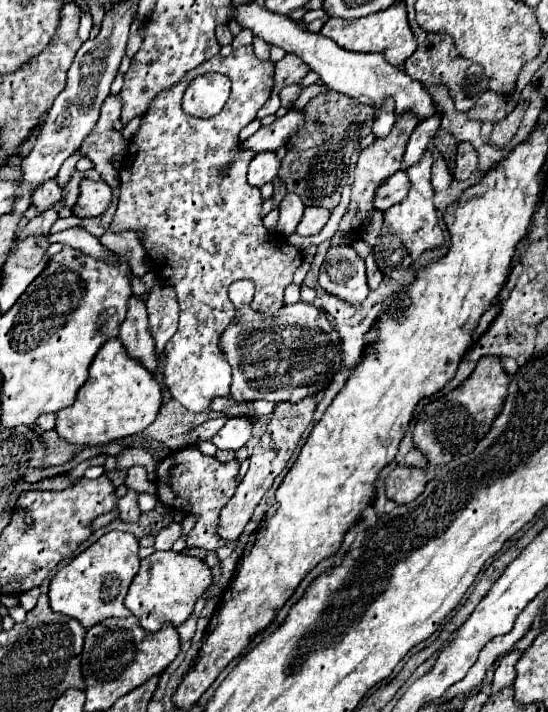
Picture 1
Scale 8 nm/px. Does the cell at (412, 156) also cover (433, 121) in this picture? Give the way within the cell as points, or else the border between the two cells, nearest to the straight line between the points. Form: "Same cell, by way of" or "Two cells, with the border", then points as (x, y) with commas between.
Same cell, by way of (423, 138)

